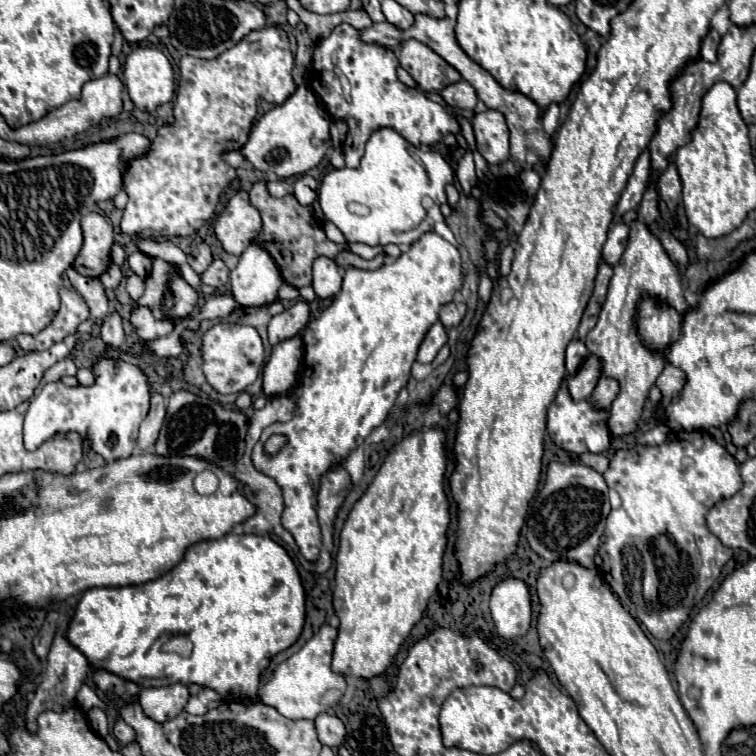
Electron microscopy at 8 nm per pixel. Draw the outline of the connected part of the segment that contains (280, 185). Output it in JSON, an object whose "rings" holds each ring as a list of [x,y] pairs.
{"rings":[[[270,181],[268,183],[268,193],[272,197],[284,197],[284,195],[292,193],[292,185],[288,181]]]}

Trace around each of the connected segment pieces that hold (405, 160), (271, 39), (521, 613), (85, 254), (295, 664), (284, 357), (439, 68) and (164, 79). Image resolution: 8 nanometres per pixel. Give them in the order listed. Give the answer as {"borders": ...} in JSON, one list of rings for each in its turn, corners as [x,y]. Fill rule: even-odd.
{"borders":[[[[378,129],[366,143],[366,153],[362,157],[360,167],[334,169],[328,175],[324,175],[318,189],[318,203],[322,207],[324,219],[332,221],[350,243],[364,243],[370,247],[376,247],[376,245],[384,247],[388,243],[412,245],[424,233],[432,231],[438,219],[442,219],[440,205],[446,201],[444,185],[452,183],[452,179],[454,179],[454,173],[448,159],[444,159],[444,155],[436,153],[429,146],[412,147],[394,129]],[[424,197],[430,197],[434,201],[430,209],[424,209],[422,205]]],[[[266,25],[258,31],[246,35],[232,49],[224,51],[212,61],[182,57],[180,61],[180,83],[174,103],[174,125],[164,125],[158,129],[158,137],[152,141],[148,155],[132,159],[128,163],[124,185],[128,193],[128,205],[122,215],[122,233],[132,237],[178,237],[192,235],[200,229],[212,215],[218,205],[222,189],[236,177],[234,169],[220,159],[222,151],[240,149],[250,133],[252,121],[256,117],[256,101],[268,99],[272,103],[284,103],[288,95],[294,93],[296,85],[292,81],[294,57],[288,47],[288,35],[282,27]]],[[[504,579],[490,597],[490,613],[498,633],[506,639],[526,635],[532,621],[528,587],[518,579]]],[[[84,213],[82,235],[84,245],[74,261],[74,269],[84,277],[100,277],[110,265],[110,247],[114,243],[112,225],[100,213]]],[[[322,625],[320,631],[298,653],[294,653],[274,669],[270,681],[260,687],[258,699],[266,705],[272,705],[280,715],[288,719],[314,719],[318,713],[338,703],[346,689],[346,679],[344,675],[332,673],[330,669],[334,641],[336,629],[332,629],[330,625]]],[[[300,335],[286,339],[284,343],[278,343],[272,349],[270,361],[264,367],[266,397],[288,395],[296,387],[302,359],[304,359],[304,343]]],[[[416,39],[402,43],[400,65],[412,75],[422,91],[442,91],[446,85],[462,79],[462,75],[452,65],[448,65],[428,45]]],[[[136,47],[126,55],[122,73],[132,103],[142,111],[154,111],[174,97],[172,65],[154,47]]]]}

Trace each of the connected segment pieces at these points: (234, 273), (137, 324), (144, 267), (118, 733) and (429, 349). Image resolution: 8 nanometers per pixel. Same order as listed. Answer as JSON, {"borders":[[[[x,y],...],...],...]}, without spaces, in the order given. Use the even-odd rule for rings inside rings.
{"borders":[[[[252,243],[240,255],[238,265],[230,271],[234,301],[244,307],[260,307],[276,301],[282,283],[284,279],[276,261],[258,243]]],[[[166,285],[166,289],[164,289],[164,301],[162,301],[164,317],[162,319],[154,317],[150,307],[134,307],[130,313],[130,323],[136,331],[136,335],[142,341],[154,341],[154,339],[168,337],[176,325],[176,319],[170,315],[172,307],[174,307],[174,295],[170,291],[170,285]]],[[[140,251],[132,253],[130,259],[128,259],[128,263],[130,263],[130,269],[132,269],[134,273],[138,273],[140,277],[146,277],[148,271],[152,269],[152,257],[146,255],[146,253],[140,253]]],[[[118,719],[118,721],[116,721],[116,725],[114,725],[112,733],[114,733],[114,737],[116,737],[122,745],[126,745],[126,743],[132,743],[132,741],[134,741],[134,731],[132,731],[132,727],[130,727],[130,725],[126,725],[122,719]]],[[[436,321],[430,331],[426,333],[420,349],[418,349],[418,355],[416,355],[416,361],[418,363],[432,363],[432,359],[436,357],[436,353],[440,351],[440,347],[446,343],[446,331],[442,327],[440,321]]]]}

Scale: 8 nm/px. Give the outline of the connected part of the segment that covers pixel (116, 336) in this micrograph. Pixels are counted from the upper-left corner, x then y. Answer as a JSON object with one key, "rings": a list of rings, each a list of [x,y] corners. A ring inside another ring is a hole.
{"rings":[[[112,311],[112,313],[106,315],[106,319],[102,321],[102,339],[112,349],[122,347],[122,343],[124,343],[124,329],[122,329],[120,313]]]}

